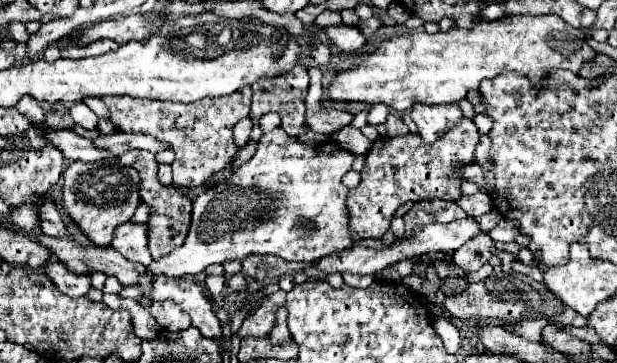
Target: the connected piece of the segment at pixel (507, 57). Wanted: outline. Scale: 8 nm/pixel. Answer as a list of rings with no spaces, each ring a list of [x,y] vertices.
[[[508,16],[494,22],[478,22],[474,28],[450,28],[448,32],[428,34],[426,30],[412,30],[404,36],[388,38],[378,44],[378,48],[366,58],[358,60],[352,68],[338,72],[328,84],[328,100],[332,102],[366,102],[376,104],[382,102],[396,112],[404,112],[414,104],[452,104],[466,98],[470,88],[480,86],[484,78],[494,78],[502,72],[522,72],[534,84],[542,82],[542,76],[554,68],[564,68],[574,74],[582,68],[582,64],[596,56],[596,52],[588,46],[586,36],[560,20],[560,16]]]

